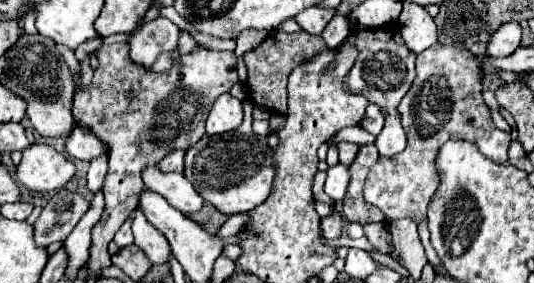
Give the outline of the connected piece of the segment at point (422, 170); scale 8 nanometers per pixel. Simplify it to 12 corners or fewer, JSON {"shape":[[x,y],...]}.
{"shape":[[434,43],[398,105],[408,145],[368,171],[388,221],[426,217],[448,139],[508,161],[482,65]]}

